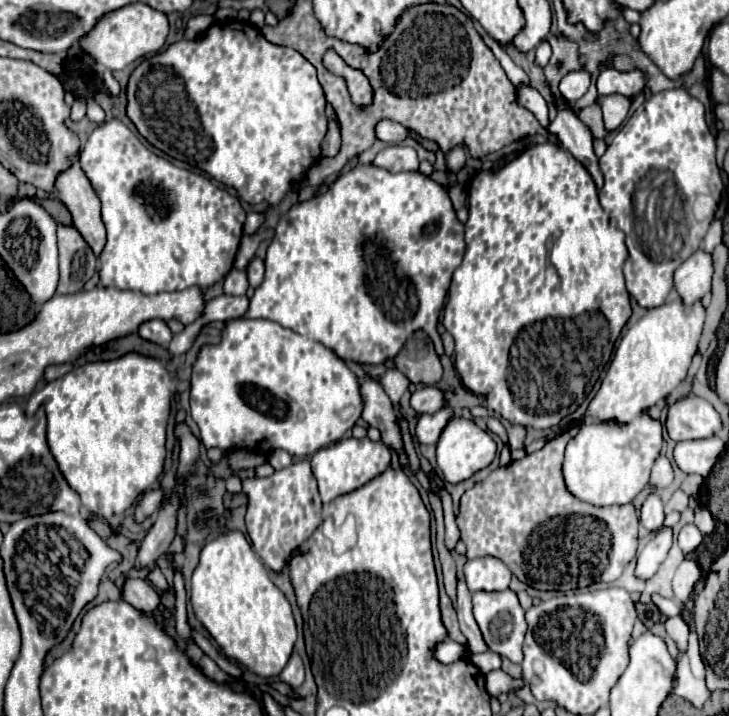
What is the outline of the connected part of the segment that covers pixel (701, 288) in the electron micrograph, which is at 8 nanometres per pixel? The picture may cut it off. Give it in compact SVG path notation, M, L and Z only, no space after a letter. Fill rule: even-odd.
M698 249L688 257L674 273L674 289L684 305L700 301L710 291L712 281L712 259L708 253Z

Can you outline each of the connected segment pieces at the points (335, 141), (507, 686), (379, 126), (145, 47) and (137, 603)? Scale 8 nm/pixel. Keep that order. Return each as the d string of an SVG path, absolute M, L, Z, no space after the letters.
M328 121L328 133L322 141L322 155L326 157L332 157L336 155L340 149L340 129L338 129L338 123L336 121Z
M502 669L490 671L490 673L486 675L486 689L488 689L488 693L490 693L492 697L498 697L500 693L508 693L508 691L520 687L520 683L522 683L522 681L510 679Z
M380 119L380 123L376 123L376 137L380 141L386 143L398 143L408 135L408 129L396 121L390 119Z
M130 3L128 7L120 7L120 11L112 11L112 15L104 15L104 19L100 19L100 23L96 23L84 39L80 39L78 47L106 69L118 71L148 53L158 53L166 43L168 29L170 27L164 13L150 9L144 3Z
M134 577L124 579L122 599L128 601L132 607L144 611L144 613L154 613L154 609L160 603L160 597L154 591L154 587L150 587L144 579L134 579Z

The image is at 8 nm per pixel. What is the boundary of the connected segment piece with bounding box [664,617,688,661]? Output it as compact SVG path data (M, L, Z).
M668 617L664 621L664 627L668 631L668 635L678 643L679 654L676 660L680 658L681 654L686 651L686 641L688 641L688 625L682 621L682 617Z

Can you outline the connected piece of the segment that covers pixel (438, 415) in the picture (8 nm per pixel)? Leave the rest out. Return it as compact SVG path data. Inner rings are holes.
M442 407L436 413L426 413L420 415L418 419L418 441L426 443L426 445L436 445L444 427L448 425L448 421L454 417L454 411L450 407Z

